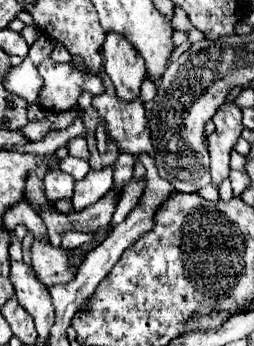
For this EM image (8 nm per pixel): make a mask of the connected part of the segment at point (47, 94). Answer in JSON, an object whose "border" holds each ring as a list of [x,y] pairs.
{"border":[[[46,58],[38,66],[38,72],[44,78],[40,106],[48,112],[64,112],[74,108],[84,90],[92,96],[104,92],[102,80],[96,74],[82,74],[72,64],[58,64]]]}

